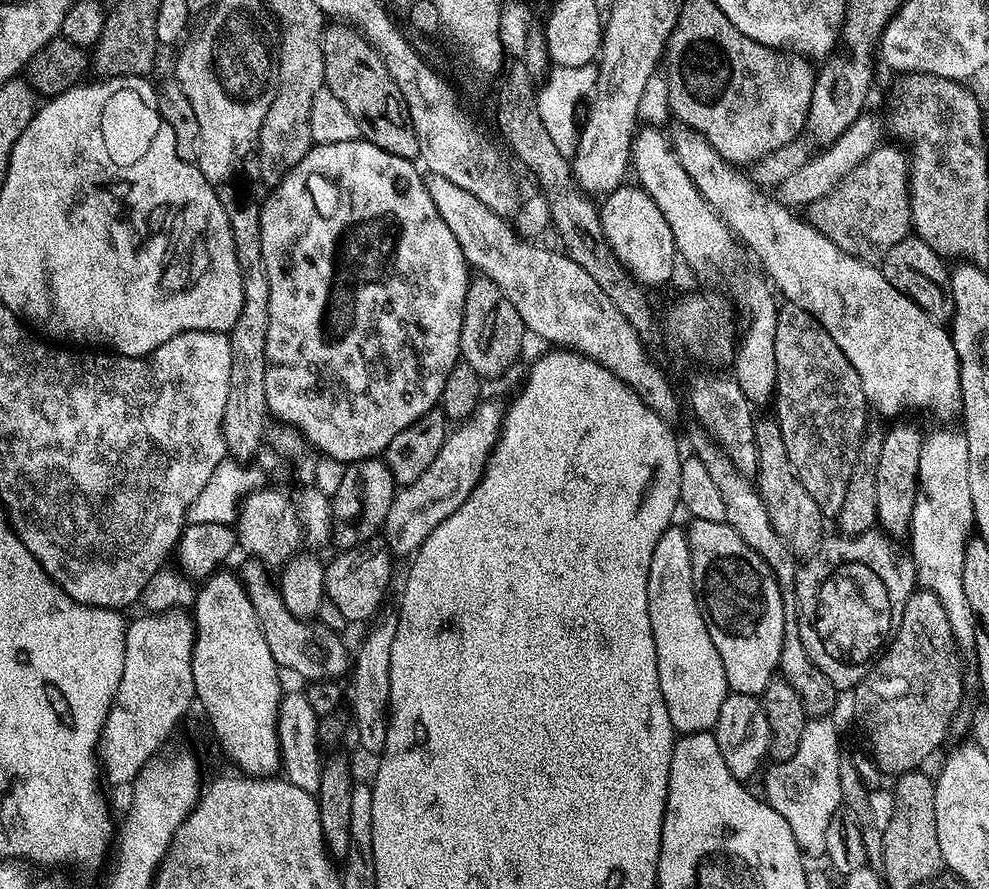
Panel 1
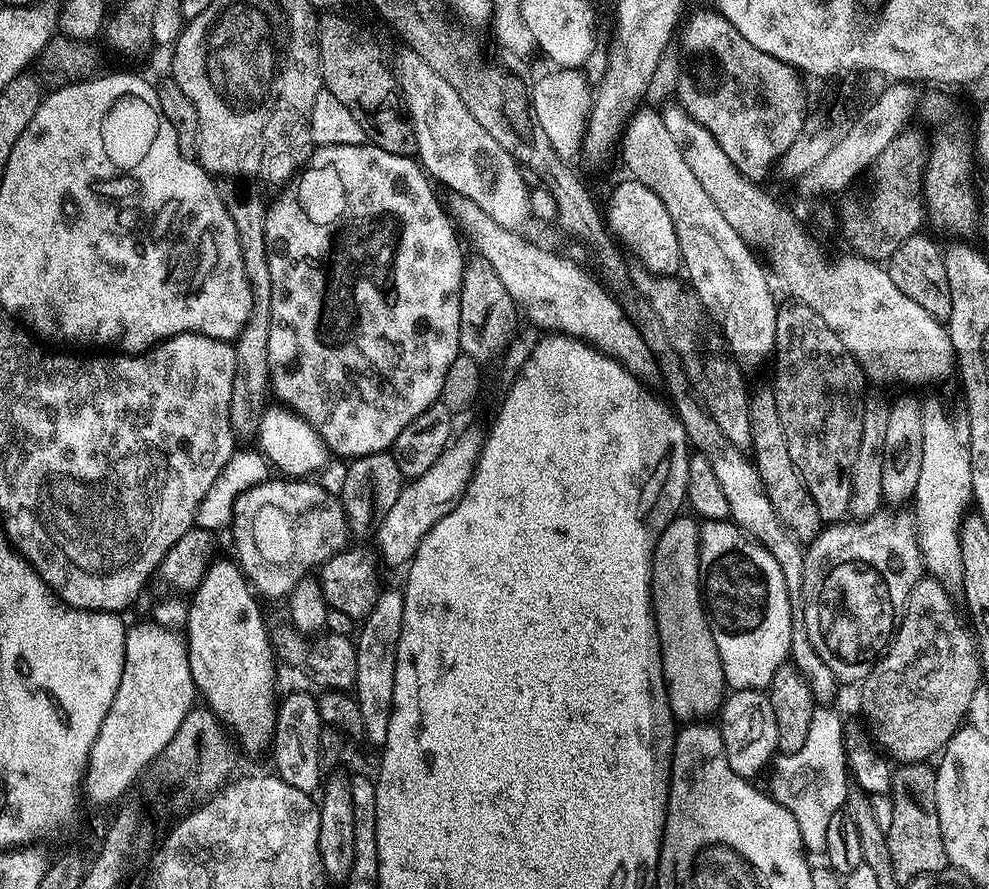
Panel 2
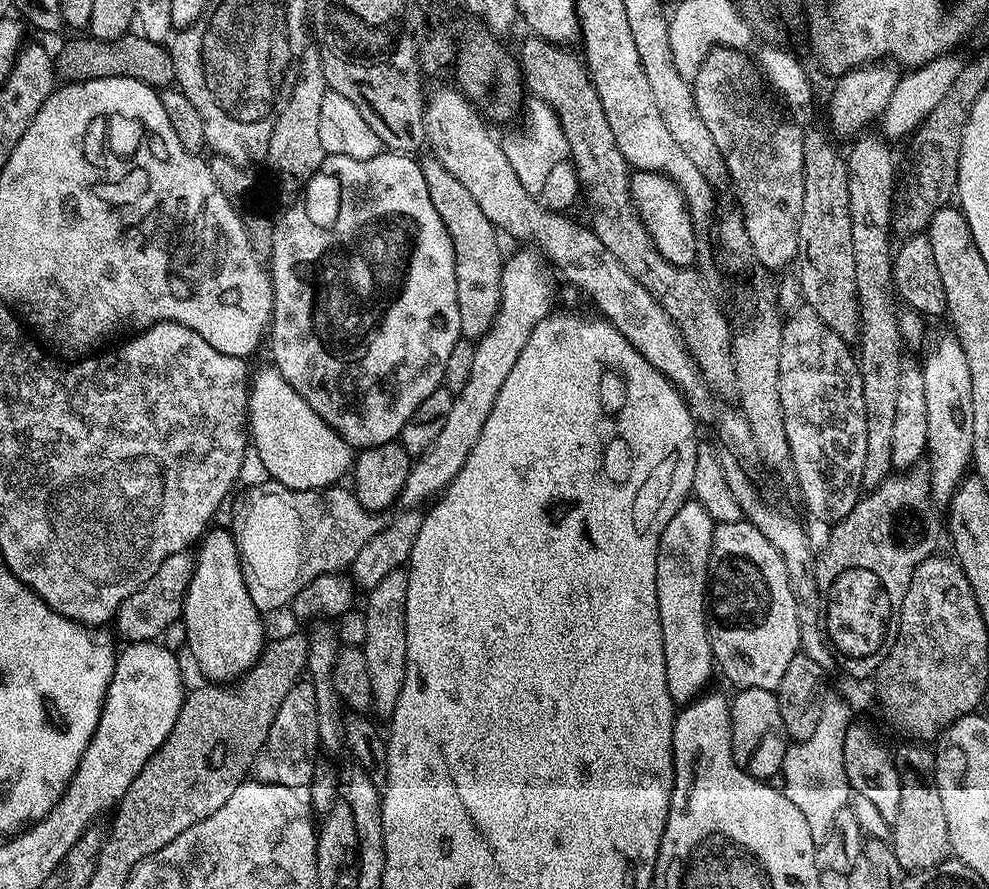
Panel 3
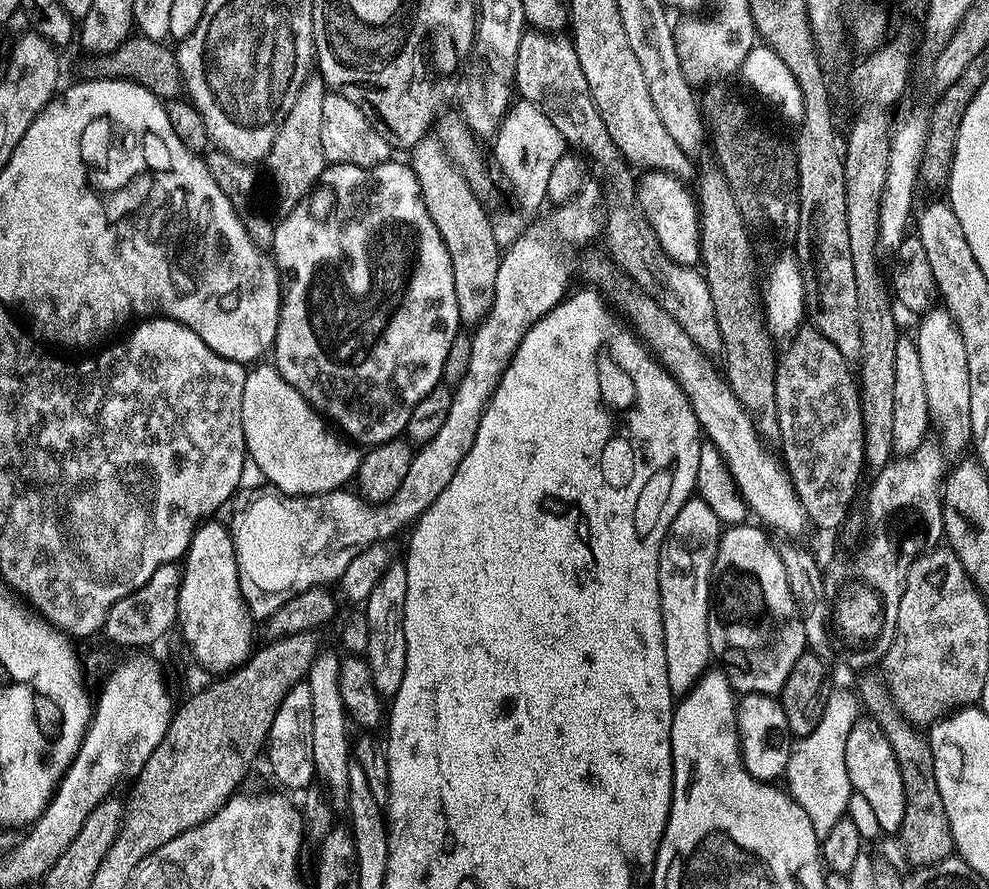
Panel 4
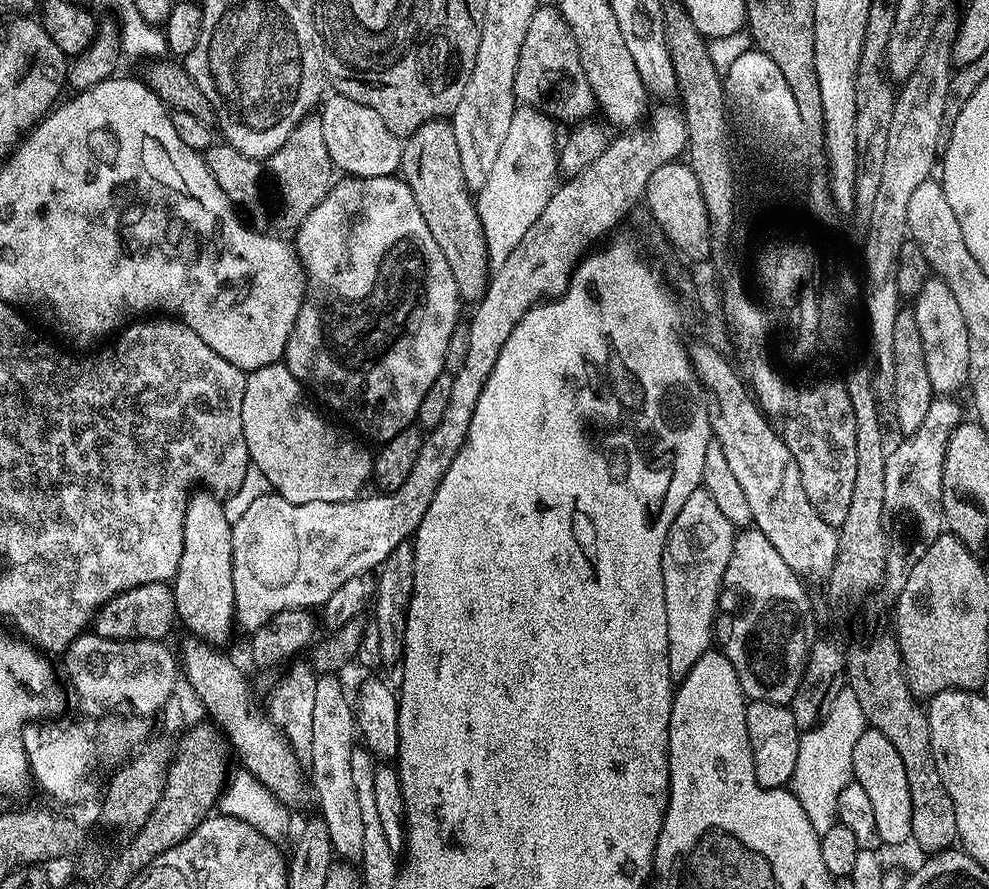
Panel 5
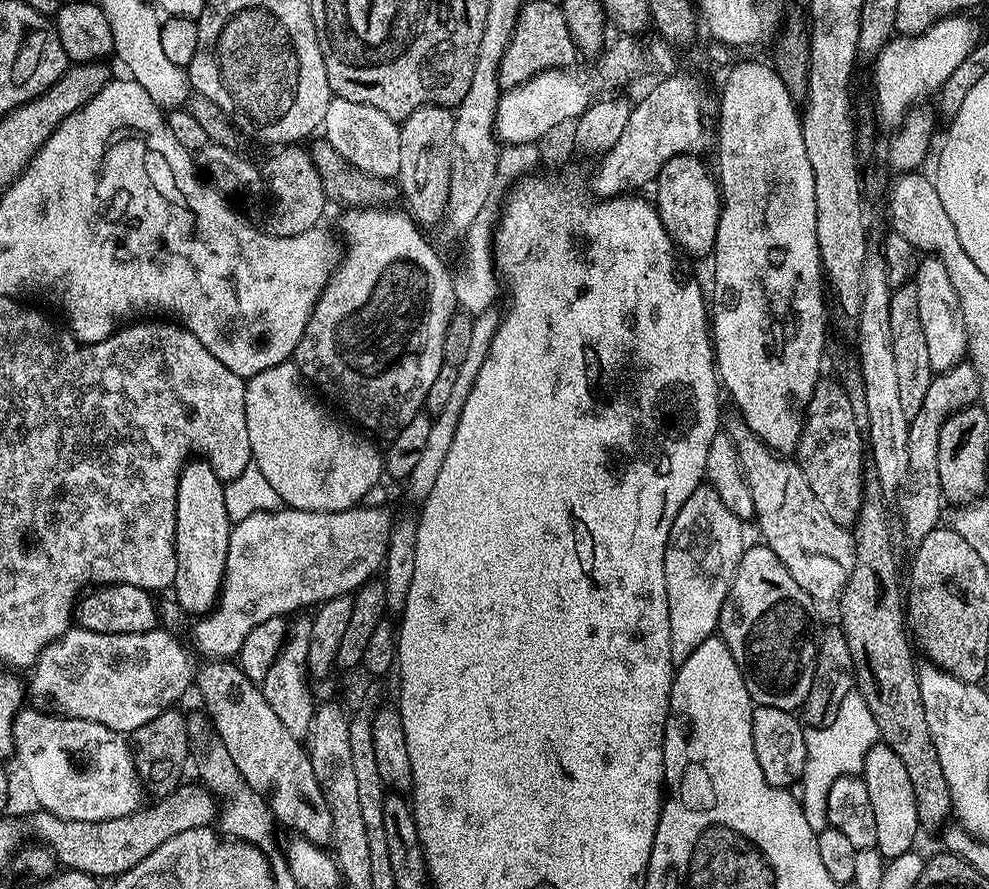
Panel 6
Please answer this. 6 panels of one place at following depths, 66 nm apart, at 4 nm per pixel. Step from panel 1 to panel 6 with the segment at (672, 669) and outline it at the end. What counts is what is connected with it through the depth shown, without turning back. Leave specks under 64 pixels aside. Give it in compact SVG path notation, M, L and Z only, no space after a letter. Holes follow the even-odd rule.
M705 482L682 502L664 551L666 594L670 610L670 658L679 666L720 627L720 611L728 600L728 591L746 541L745 525L718 498L718 490Z

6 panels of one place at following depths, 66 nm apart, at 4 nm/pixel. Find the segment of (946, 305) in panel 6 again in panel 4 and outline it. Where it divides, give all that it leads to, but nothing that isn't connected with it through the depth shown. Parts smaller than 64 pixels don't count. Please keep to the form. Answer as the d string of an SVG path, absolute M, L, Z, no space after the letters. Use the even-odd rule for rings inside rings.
M933 306L919 317L920 329L914 332L918 359L922 361L922 375L926 385L926 402L930 402L933 421L942 426L942 444L945 449L960 448L972 440L970 422L970 366L966 362L966 342L962 342L956 319L944 306Z

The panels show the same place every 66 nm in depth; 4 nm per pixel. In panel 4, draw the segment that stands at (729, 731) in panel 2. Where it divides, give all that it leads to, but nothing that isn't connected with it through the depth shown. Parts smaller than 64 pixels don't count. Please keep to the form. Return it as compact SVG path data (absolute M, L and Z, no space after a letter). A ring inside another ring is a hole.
M750 692L739 697L736 705L736 729L740 735L740 753L744 758L744 769L755 780L776 782L788 770L792 757L794 737L790 722L786 720L786 710L776 696Z

